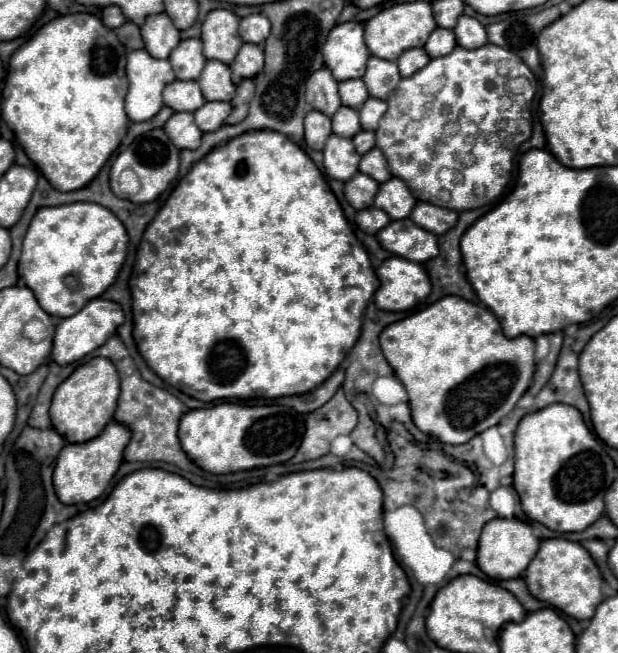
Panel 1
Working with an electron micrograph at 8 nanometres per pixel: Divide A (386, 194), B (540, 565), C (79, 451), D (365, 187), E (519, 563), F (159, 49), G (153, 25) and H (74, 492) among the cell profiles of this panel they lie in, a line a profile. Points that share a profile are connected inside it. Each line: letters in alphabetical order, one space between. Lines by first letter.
A
B
C H
D
E
F G

